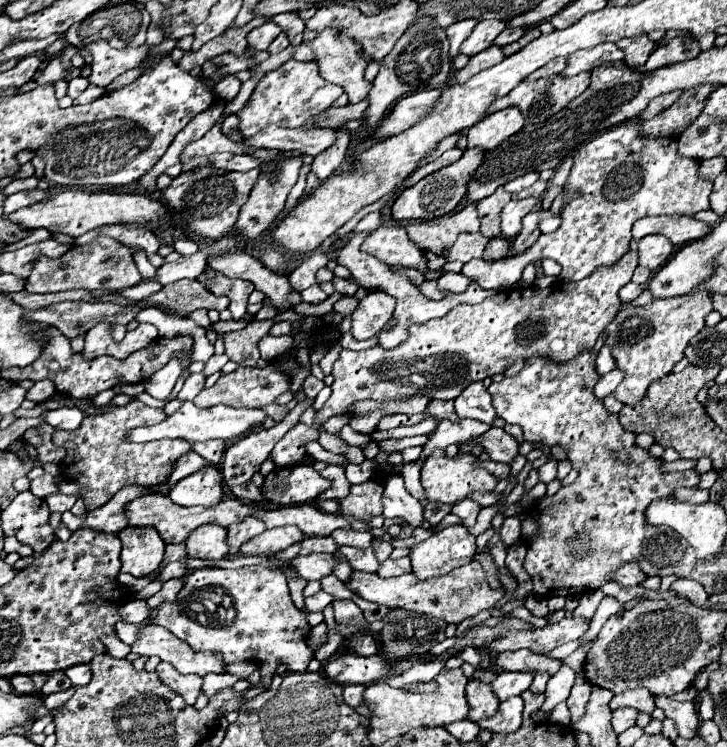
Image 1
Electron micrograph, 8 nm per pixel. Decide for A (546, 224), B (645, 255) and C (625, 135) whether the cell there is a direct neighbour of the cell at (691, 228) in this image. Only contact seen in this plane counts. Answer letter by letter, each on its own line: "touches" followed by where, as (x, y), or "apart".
A: apart
B: touches (660, 235)
C: touches (657, 215)

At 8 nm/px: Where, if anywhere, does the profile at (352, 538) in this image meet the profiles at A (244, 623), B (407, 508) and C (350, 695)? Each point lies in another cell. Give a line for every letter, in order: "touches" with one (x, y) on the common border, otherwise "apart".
A: apart
B: apart
C: apart

